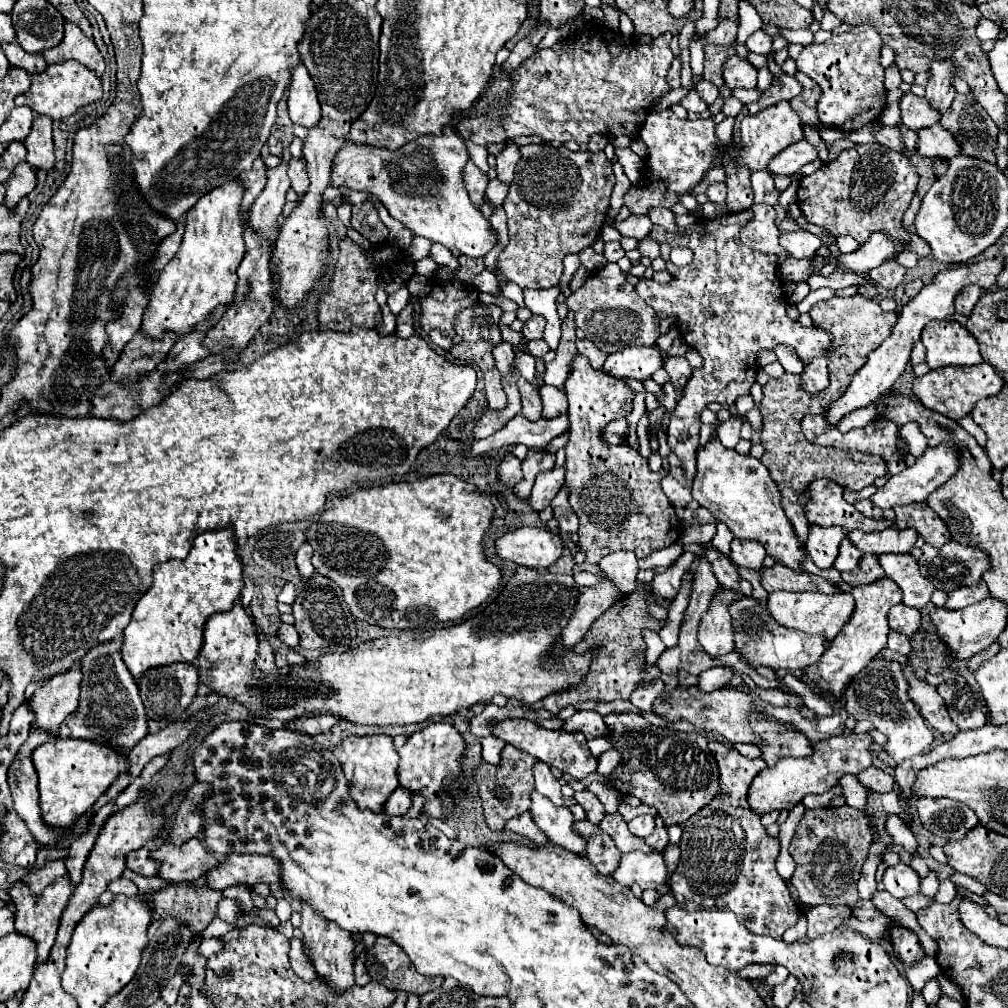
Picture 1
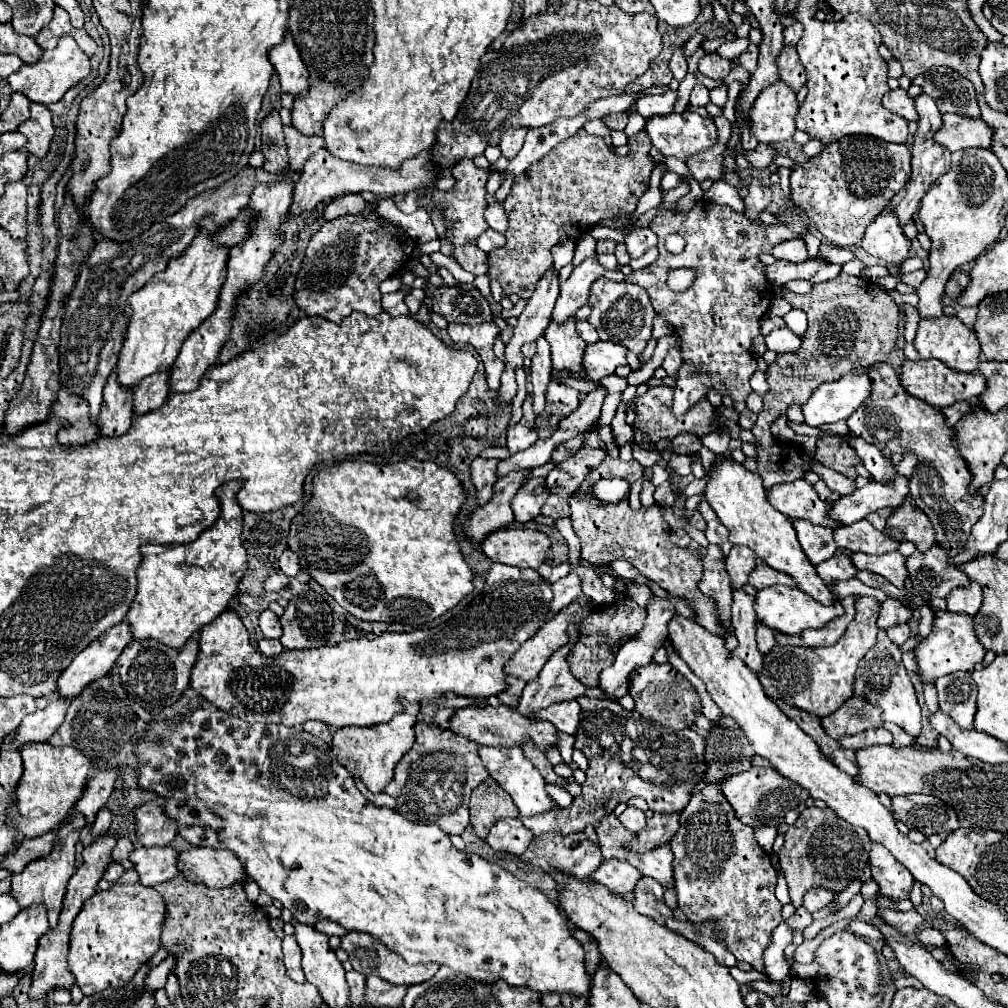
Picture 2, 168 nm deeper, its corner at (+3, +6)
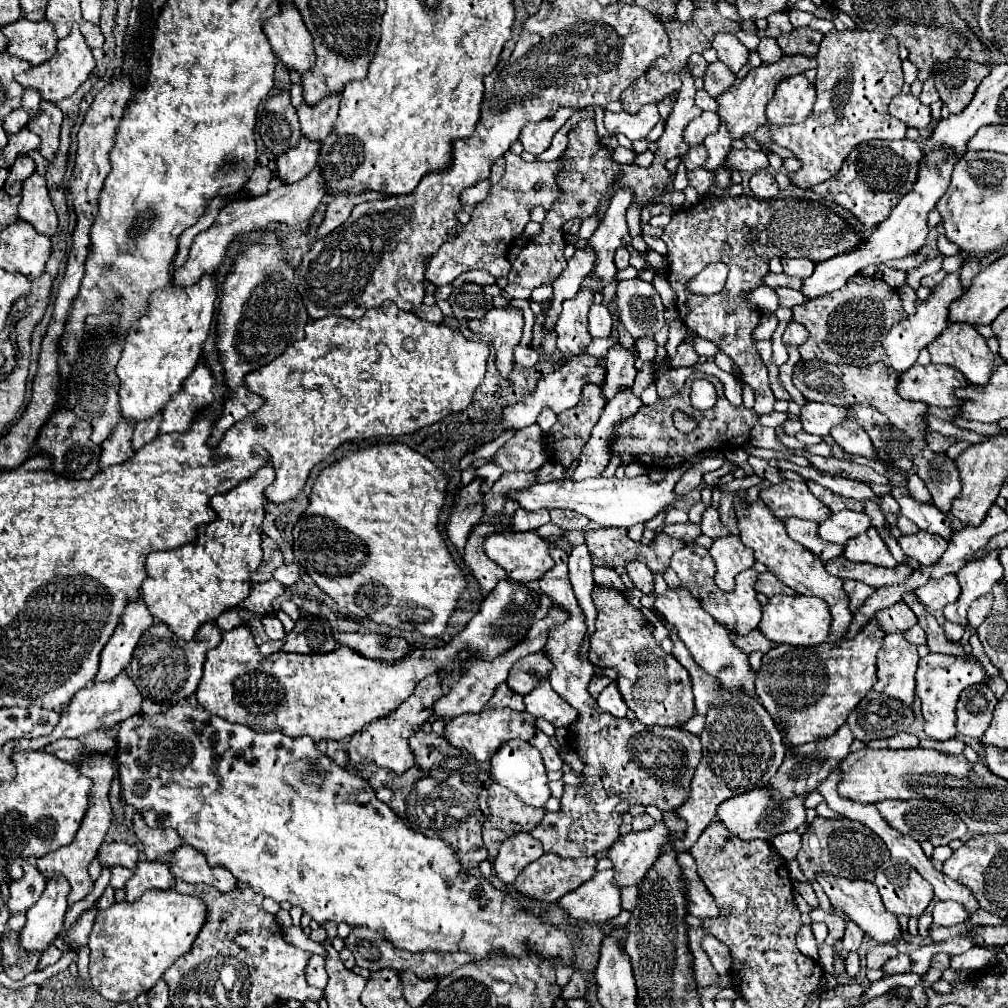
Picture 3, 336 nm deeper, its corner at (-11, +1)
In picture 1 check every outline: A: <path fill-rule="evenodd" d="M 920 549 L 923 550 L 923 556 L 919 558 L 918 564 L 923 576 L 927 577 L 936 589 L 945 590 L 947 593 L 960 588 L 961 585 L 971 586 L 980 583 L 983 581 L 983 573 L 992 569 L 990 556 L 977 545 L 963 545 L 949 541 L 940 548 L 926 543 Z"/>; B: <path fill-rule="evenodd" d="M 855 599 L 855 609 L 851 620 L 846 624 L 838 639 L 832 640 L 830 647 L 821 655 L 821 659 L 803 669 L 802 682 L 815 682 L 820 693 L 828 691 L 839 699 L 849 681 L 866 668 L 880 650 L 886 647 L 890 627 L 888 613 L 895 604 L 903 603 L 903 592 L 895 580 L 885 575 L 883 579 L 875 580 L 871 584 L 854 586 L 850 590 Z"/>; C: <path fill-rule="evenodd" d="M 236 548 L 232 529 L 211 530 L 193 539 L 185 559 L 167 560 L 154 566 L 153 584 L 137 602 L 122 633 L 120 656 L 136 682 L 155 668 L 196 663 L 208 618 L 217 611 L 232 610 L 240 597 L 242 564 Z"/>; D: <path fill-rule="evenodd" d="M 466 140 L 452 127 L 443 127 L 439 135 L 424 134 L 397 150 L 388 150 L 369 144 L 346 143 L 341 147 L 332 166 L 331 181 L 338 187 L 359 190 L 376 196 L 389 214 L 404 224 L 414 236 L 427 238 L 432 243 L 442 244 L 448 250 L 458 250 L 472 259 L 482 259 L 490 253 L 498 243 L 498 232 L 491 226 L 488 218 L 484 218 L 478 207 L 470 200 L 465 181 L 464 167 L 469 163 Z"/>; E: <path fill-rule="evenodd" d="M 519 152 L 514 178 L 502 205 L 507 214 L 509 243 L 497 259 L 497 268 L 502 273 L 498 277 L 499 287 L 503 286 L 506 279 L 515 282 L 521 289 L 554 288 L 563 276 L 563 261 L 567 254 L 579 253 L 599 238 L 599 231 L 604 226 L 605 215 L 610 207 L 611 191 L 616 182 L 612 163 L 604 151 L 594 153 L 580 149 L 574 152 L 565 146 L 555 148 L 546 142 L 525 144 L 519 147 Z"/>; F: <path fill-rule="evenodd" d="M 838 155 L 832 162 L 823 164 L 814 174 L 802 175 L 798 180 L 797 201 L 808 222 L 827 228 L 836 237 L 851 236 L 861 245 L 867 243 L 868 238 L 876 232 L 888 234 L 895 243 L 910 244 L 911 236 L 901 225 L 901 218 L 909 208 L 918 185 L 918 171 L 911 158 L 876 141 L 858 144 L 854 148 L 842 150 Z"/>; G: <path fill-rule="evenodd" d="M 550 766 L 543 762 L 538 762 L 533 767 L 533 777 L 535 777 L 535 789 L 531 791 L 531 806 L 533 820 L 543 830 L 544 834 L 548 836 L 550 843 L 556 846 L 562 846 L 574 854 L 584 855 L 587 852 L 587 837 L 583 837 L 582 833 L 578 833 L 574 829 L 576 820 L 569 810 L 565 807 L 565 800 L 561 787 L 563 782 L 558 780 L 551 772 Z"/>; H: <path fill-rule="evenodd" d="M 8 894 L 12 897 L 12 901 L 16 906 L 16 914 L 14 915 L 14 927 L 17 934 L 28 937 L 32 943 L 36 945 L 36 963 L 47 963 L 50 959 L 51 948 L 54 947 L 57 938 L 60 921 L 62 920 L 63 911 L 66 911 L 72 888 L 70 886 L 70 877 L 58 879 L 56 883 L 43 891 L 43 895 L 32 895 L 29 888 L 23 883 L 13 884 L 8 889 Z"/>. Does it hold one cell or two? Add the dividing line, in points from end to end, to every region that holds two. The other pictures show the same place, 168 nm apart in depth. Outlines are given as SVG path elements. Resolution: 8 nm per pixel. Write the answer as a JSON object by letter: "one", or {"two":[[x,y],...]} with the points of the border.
{"A":"one","B":"one","C":"one","D":"one","E":"one","F":"one","G":{"two":[[534,790],[546,796],[557,806],[564,807]]},"H":"one"}

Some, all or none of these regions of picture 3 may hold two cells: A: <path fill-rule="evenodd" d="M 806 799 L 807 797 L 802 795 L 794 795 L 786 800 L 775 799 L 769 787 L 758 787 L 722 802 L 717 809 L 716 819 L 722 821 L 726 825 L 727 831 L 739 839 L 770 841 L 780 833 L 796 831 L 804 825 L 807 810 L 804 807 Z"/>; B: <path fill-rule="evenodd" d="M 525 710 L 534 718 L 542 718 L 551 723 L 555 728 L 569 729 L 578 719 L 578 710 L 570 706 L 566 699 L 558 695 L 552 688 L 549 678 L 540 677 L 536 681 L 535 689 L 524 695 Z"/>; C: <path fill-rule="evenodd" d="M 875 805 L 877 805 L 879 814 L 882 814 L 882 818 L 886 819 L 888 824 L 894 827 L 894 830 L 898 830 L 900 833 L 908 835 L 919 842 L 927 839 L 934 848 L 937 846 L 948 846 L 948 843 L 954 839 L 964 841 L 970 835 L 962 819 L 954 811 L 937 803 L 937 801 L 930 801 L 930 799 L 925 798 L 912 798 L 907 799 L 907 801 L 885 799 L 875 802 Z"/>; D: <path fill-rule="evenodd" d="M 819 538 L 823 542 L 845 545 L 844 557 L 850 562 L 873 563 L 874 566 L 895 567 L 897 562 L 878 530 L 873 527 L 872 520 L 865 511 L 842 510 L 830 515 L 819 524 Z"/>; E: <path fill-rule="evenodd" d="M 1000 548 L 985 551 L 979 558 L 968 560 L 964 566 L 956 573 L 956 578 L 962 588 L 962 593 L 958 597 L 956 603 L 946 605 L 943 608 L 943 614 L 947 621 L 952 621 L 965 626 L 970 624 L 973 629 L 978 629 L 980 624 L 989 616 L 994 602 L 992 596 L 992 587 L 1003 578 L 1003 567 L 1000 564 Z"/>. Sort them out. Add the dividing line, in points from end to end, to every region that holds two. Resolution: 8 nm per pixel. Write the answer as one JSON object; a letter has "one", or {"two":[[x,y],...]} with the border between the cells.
{"A":"one","B":"one","C":"one","D":{"two":[[872,526],[853,536],[845,544]]},"E":{"two":[[990,593],[981,594],[969,605],[966,612],[968,623]]}}

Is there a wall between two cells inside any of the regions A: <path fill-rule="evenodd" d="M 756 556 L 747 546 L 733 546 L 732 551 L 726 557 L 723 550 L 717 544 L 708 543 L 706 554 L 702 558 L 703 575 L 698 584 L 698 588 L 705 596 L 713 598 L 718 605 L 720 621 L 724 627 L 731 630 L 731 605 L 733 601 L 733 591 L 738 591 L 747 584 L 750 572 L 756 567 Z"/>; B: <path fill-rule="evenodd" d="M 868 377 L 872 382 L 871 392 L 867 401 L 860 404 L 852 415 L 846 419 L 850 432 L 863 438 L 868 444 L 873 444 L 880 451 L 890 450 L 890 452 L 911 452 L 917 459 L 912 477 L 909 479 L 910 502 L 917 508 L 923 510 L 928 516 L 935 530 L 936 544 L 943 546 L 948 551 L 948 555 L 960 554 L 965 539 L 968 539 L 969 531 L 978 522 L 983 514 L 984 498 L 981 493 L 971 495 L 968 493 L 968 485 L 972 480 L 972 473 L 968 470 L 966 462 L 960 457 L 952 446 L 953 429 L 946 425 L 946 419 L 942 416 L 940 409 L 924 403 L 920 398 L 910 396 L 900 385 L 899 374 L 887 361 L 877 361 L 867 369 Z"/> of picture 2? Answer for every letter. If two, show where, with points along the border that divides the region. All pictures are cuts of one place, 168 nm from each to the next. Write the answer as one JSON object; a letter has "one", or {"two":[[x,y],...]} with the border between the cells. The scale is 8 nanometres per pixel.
{"A":{"two":[[726,557],[724,559],[725,570],[729,576],[730,587],[733,590]]},"B":"one"}

